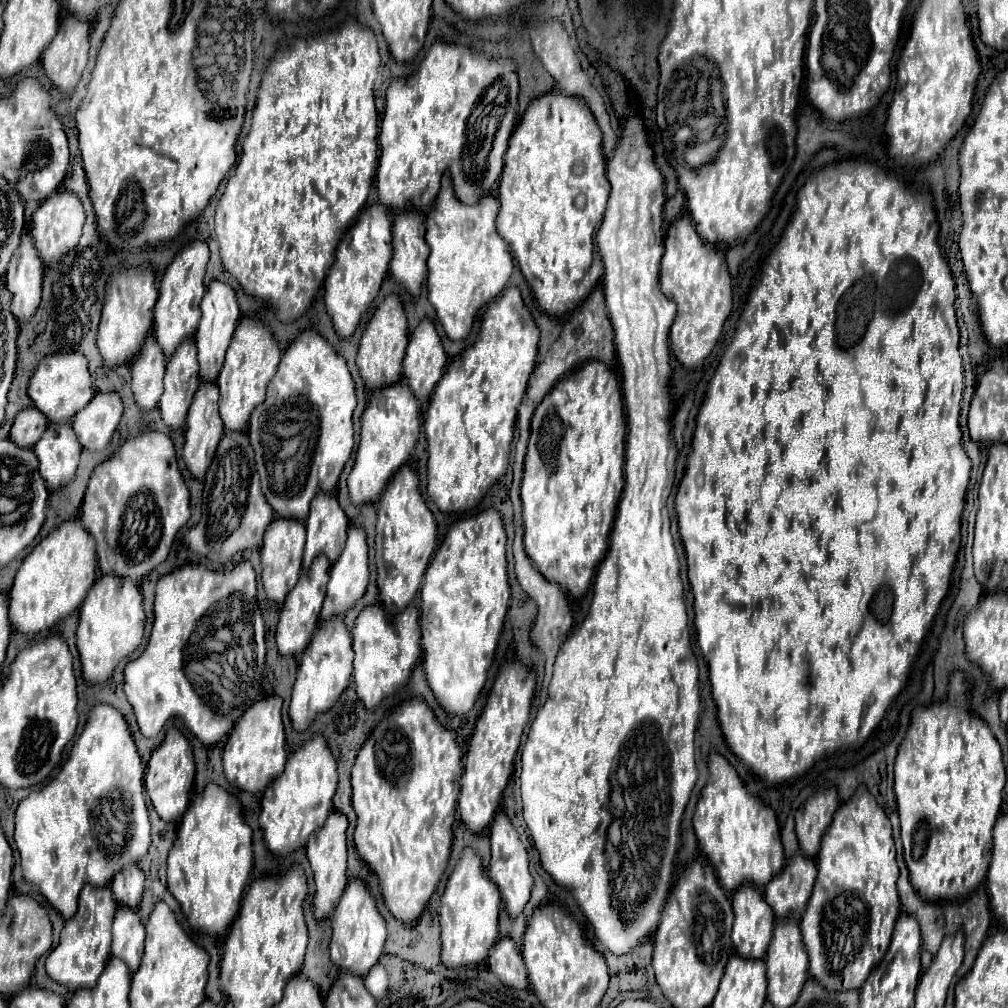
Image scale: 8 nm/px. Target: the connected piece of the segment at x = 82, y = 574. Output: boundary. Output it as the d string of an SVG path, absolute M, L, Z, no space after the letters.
M80 519L64 521L52 533L48 533L24 559L20 565L14 585L8 593L10 623L24 635L36 635L50 629L58 621L66 619L70 613L80 609L90 585L96 581L98 561L94 539L82 529Z

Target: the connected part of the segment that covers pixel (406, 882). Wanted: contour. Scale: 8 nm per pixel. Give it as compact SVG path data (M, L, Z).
M422 699L404 701L394 713L384 717L368 741L362 745L352 767L352 807L358 823L354 843L362 861L378 875L386 907L400 921L416 921L436 893L440 877L446 871L452 845L452 827L460 793L463 755L454 739L434 717Z

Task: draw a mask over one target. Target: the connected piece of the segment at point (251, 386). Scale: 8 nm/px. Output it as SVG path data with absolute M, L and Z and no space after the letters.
M242 319L234 331L232 343L226 353L224 369L216 381L220 389L220 417L224 421L226 431L238 431L246 429L250 421L250 413L256 405L260 405L266 399L266 385L274 377L278 363L280 363L282 351L278 343L272 339L272 333L268 327L254 319Z

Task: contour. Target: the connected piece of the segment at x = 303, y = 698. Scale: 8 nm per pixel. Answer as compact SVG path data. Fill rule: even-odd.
M334 617L326 623L320 623L310 645L300 657L300 667L298 667L298 677L294 683L292 691L292 703L290 703L290 719L292 727L296 731L308 729L308 725L316 719L318 713L326 713L332 709L334 701L344 693L344 689L350 685L352 677L352 661L354 661L354 651L352 651L352 637L340 617Z

